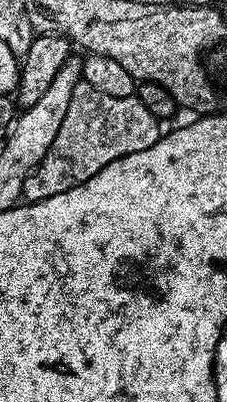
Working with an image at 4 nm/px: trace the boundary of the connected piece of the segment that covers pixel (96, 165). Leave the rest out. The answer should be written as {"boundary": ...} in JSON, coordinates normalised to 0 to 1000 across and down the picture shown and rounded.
{"boundary":[[[344,204],[300,281],[282,281],[264,331],[247,331],[247,351],[229,351],[167,418],[137,430],[123,450],[106,450],[97,495],[115,505],[194,500],[211,490],[247,490],[247,480],[282,480],[282,470],[317,470],[388,450],[388,440],[423,440],[458,410],[493,410],[493,400],[564,391],[564,381],[617,381],[617,371],[687,361],[705,343],[696,316],[700,296],[670,291],[670,281],[617,261],[608,244],[476,241],[405,221],[405,211]]]}

